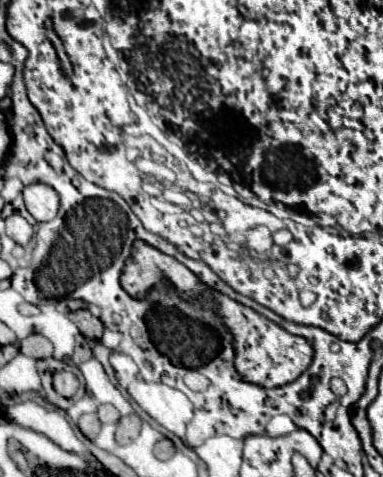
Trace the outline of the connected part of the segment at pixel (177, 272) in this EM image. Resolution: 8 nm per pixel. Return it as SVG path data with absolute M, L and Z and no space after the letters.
M135 243L133 257L127 261L123 271L123 287L131 295L143 295L143 291L155 285L161 275L167 277L185 295L197 295L205 291L203 283L199 283L199 279L195 279L195 275L185 265L155 251L153 247L147 247L145 243Z

